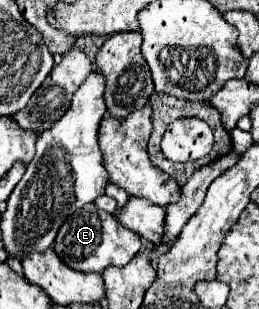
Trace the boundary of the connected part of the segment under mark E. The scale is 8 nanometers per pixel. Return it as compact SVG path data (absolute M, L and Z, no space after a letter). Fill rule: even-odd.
M86 204L78 208L72 216L66 218L66 222L60 226L54 252L60 256L60 260L80 272L102 272L108 266L124 266L128 264L140 250L140 236L126 230L112 214L102 212L94 204Z

